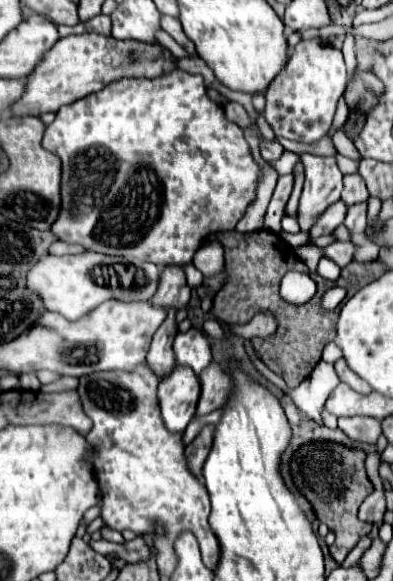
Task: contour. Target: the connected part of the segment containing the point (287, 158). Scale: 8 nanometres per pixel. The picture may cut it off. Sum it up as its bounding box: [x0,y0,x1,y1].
[270,150,298,176]

